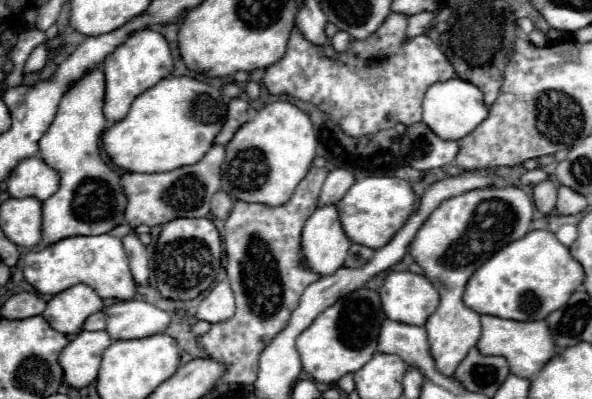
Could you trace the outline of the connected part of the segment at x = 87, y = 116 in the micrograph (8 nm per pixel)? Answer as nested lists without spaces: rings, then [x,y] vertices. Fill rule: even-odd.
[[[96,66],[66,90],[54,122],[38,142],[40,158],[60,174],[58,192],[42,202],[42,246],[50,246],[72,236],[106,234],[114,226],[122,224],[126,196],[120,194],[122,188],[118,184],[118,172],[100,158],[100,134],[106,128],[102,104],[104,74]]]

